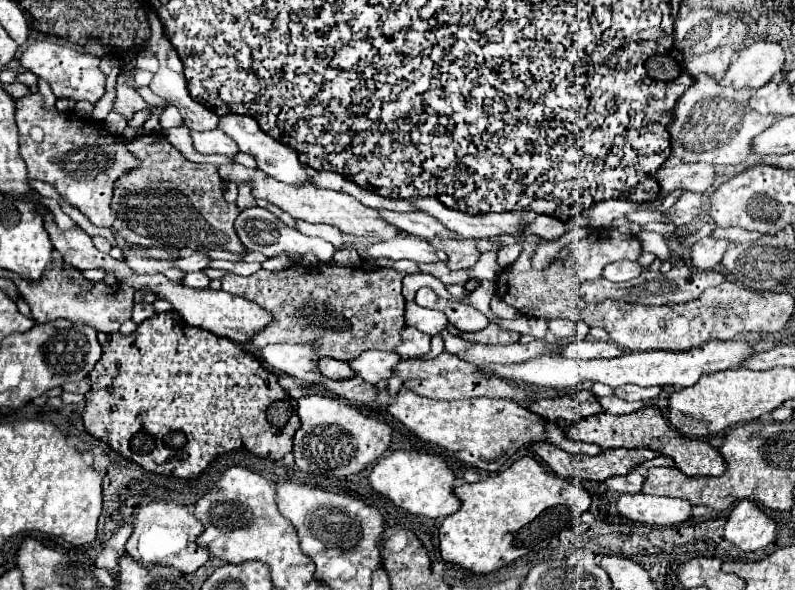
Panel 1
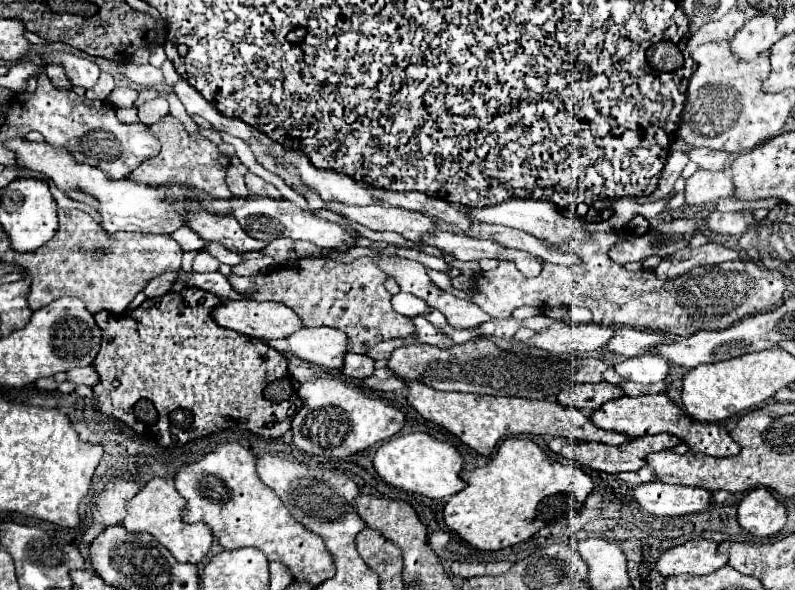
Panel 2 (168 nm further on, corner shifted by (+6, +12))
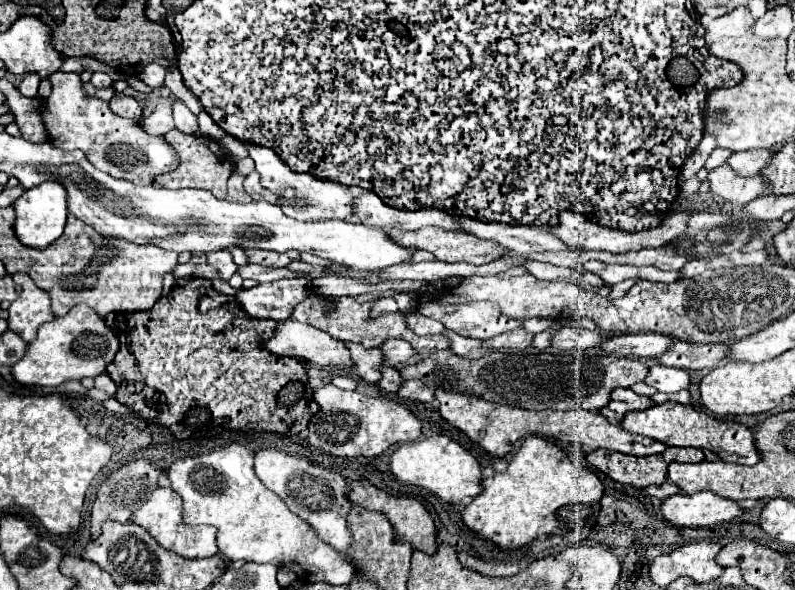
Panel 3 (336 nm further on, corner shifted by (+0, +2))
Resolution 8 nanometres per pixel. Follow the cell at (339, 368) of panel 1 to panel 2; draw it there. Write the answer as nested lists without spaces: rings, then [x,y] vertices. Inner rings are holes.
[[[347,353],[345,355],[345,365],[343,365],[343,373],[349,377],[371,377],[375,371],[375,361],[367,355],[355,355],[355,353]]]

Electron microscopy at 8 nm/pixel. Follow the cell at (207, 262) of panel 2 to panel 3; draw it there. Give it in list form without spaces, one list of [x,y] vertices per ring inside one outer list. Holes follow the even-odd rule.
[[[213,251],[213,253],[207,253],[205,257],[207,257],[207,263],[219,271],[219,277],[223,281],[229,281],[231,275],[237,271],[237,265],[233,263],[227,251]]]

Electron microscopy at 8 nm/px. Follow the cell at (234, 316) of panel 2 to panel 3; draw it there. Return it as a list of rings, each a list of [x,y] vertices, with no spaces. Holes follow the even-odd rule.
[[[293,319],[277,321],[273,337],[263,341],[261,347],[275,355],[297,357],[317,365],[337,365],[337,367],[351,365],[349,351],[341,341],[333,339],[331,335],[317,327]]]

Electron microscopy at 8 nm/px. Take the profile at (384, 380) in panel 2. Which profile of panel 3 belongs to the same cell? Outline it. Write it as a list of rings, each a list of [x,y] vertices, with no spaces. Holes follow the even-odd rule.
[[[403,381],[403,385],[399,387],[397,395],[401,399],[417,399],[417,401],[433,401],[433,389],[423,385],[421,381]]]

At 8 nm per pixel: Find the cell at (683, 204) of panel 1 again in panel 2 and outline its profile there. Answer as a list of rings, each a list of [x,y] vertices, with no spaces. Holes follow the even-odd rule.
[[[699,169],[687,179],[685,187],[687,205],[705,205],[711,201],[725,199],[733,195],[733,181],[727,171],[705,171]]]

